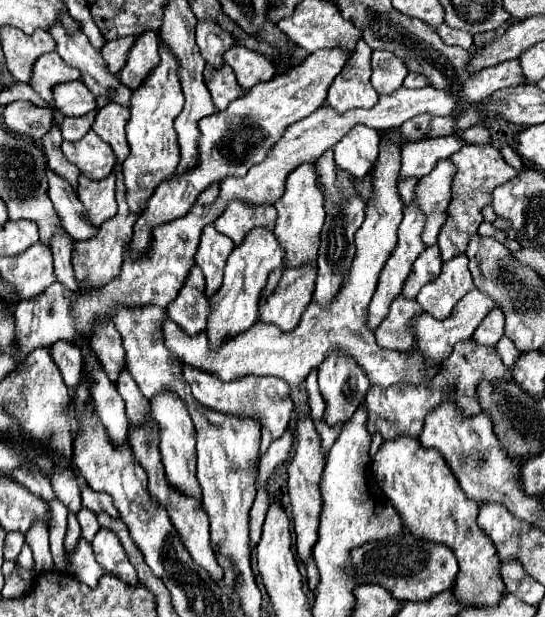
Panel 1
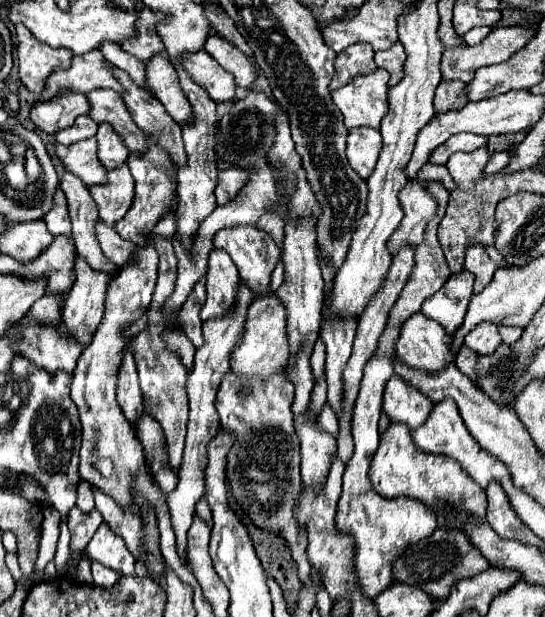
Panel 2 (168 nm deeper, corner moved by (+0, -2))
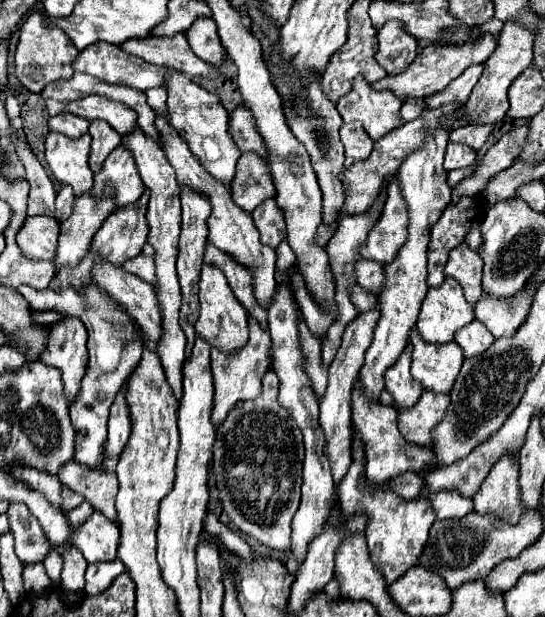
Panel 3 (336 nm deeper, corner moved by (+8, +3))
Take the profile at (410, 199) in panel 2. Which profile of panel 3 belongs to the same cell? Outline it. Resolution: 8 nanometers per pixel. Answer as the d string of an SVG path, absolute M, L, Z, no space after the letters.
M397 179L387 187L389 197L383 205L379 221L369 231L367 239L359 245L359 255L377 263L391 263L397 255L397 249L407 239L407 209L401 197Z

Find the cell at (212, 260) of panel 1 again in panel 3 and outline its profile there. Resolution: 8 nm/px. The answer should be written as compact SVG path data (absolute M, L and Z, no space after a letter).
M205 265L201 271L199 279L199 303L201 303L201 313L195 323L195 331L201 339L205 339L211 347L233 353L245 345L245 339L249 339L249 329L247 329L247 313L241 307L241 303L235 299L231 293L225 275L217 271L211 265Z

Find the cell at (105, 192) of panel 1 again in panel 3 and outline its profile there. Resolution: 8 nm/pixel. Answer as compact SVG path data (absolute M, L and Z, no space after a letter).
M121 145L105 159L103 169L95 175L93 195L101 195L105 181L115 187L117 207L137 201L145 191L145 185L137 175L137 165L133 163L133 155L129 155L129 151L125 151Z

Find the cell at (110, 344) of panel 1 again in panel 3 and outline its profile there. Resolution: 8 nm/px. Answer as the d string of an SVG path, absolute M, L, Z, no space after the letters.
M123 389L117 393L113 405L111 405L111 413L109 413L109 435L105 441L105 461L119 457L119 453L123 451L129 433L131 433L131 421L129 421L129 407L123 395Z

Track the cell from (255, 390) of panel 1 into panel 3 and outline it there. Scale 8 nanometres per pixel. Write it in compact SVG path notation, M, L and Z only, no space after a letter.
M269 369L263 379L261 395L237 403L217 429L211 467L223 501L223 511L229 519L243 533L255 537L269 549L289 551L291 519L299 507L303 483L301 469L305 449L301 429L293 423L289 411L283 411L279 405L277 393L277 375Z

